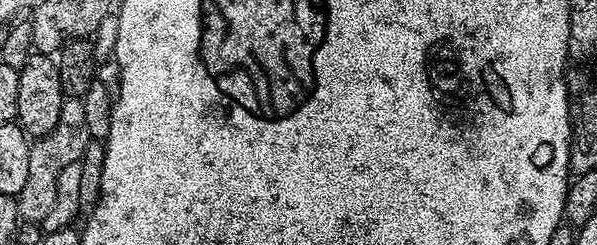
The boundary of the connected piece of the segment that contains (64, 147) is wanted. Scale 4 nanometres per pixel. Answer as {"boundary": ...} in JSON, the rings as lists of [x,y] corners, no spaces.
{"boundary":[[[67,98],[59,112],[59,122],[55,122],[55,130],[51,134],[34,139],[29,146],[29,161],[27,162],[27,182],[17,195],[17,205],[22,221],[40,222],[55,205],[56,186],[59,174],[71,162],[80,161],[89,145],[90,136],[86,125],[85,111],[81,98]]]}

